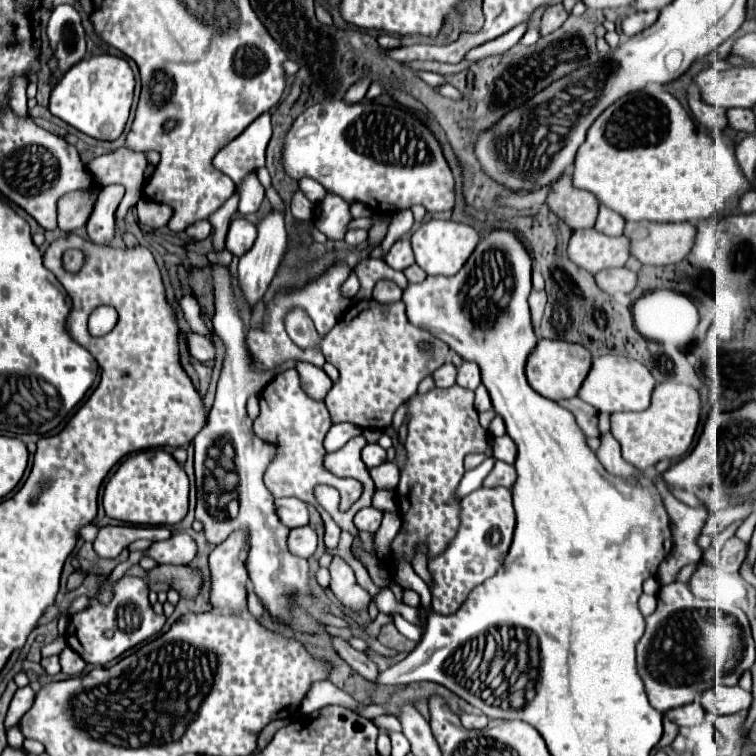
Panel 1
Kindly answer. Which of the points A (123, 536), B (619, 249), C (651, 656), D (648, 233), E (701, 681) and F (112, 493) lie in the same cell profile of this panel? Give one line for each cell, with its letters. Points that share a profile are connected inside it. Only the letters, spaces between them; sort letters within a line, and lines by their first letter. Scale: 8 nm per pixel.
A
B
C E
D
F

